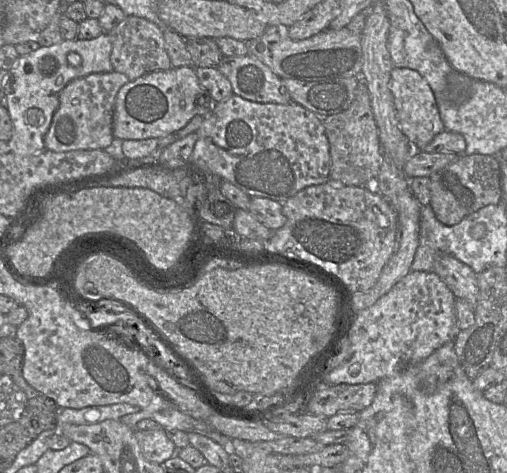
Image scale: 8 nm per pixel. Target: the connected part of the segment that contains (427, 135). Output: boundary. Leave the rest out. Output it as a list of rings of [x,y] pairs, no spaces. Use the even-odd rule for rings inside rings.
[[[394,67],[389,82],[399,128],[416,150],[423,150],[433,138],[445,130],[434,93],[427,81],[415,70]]]

